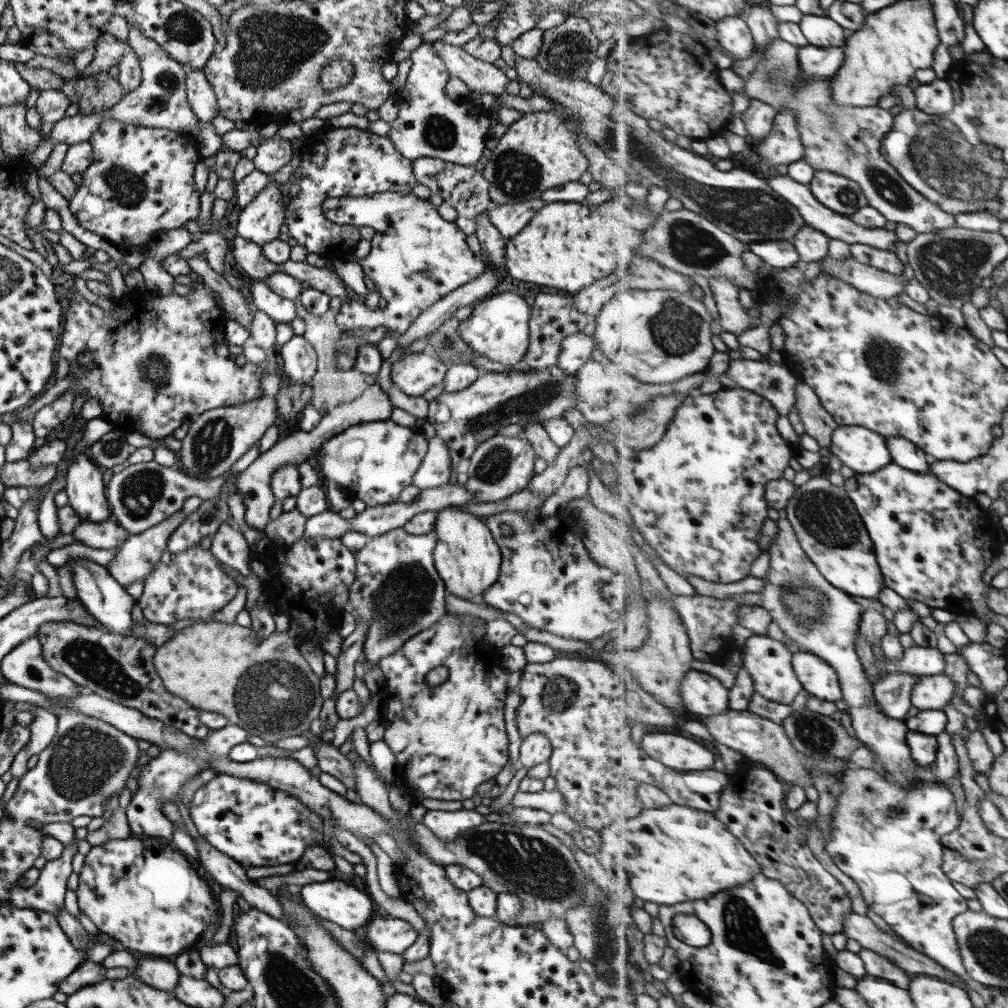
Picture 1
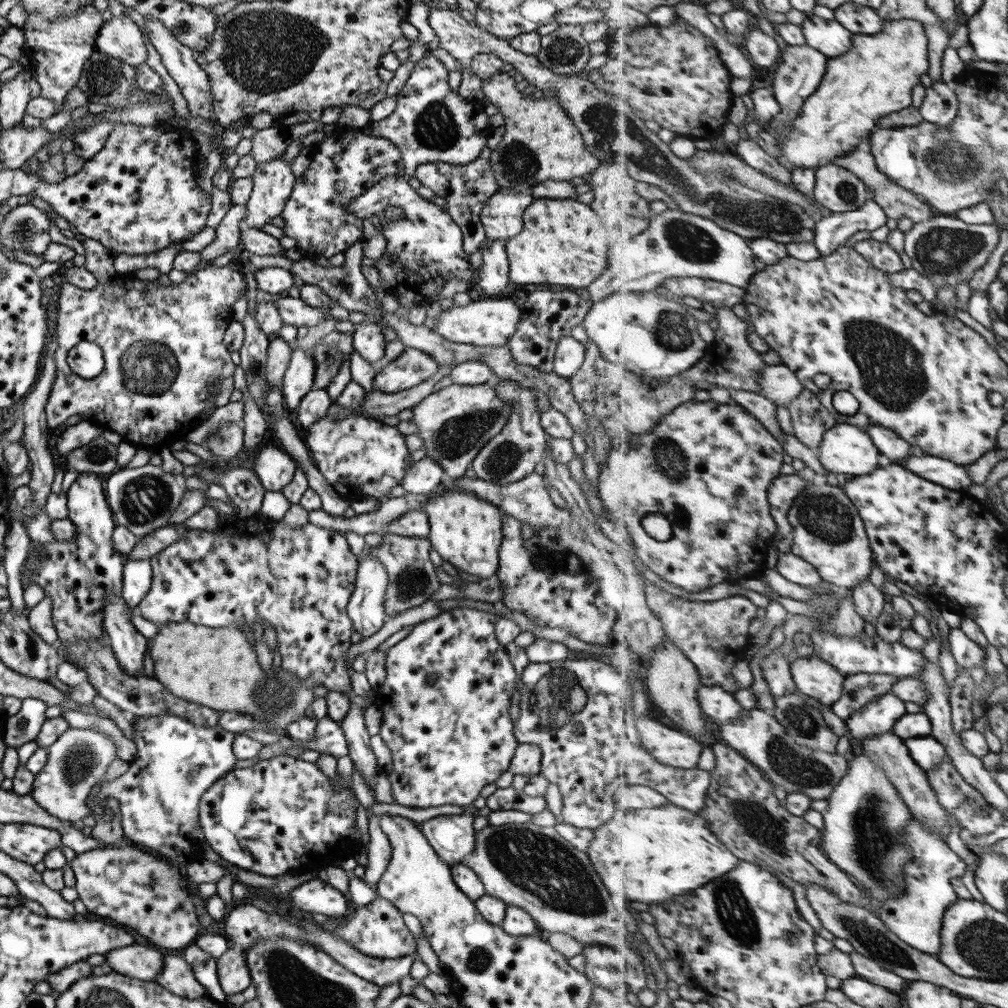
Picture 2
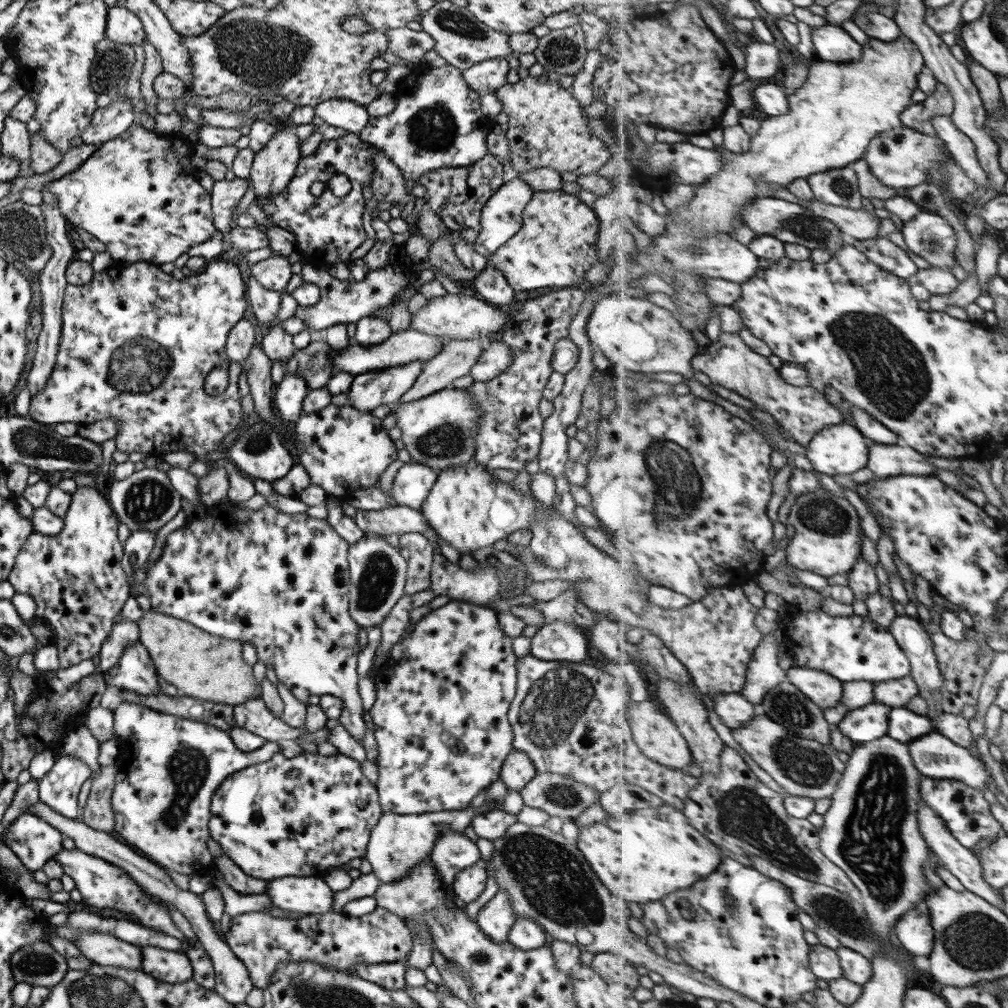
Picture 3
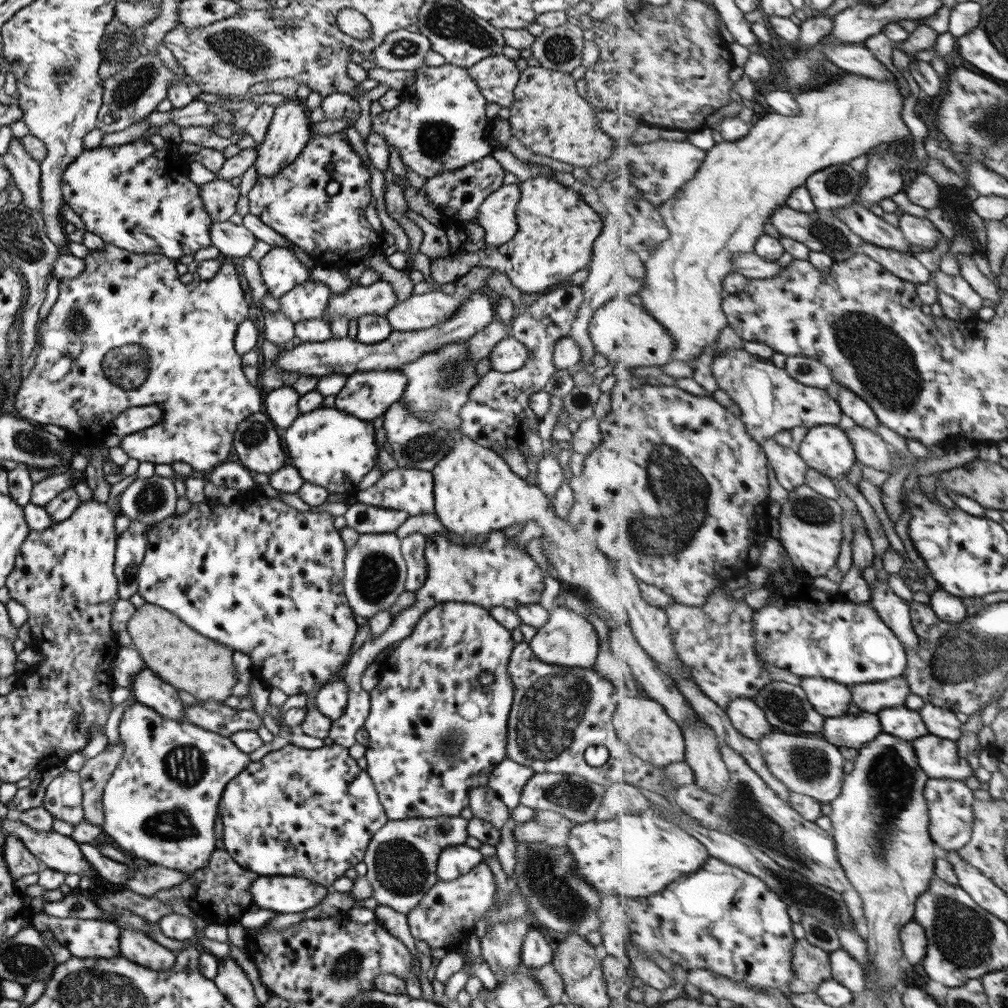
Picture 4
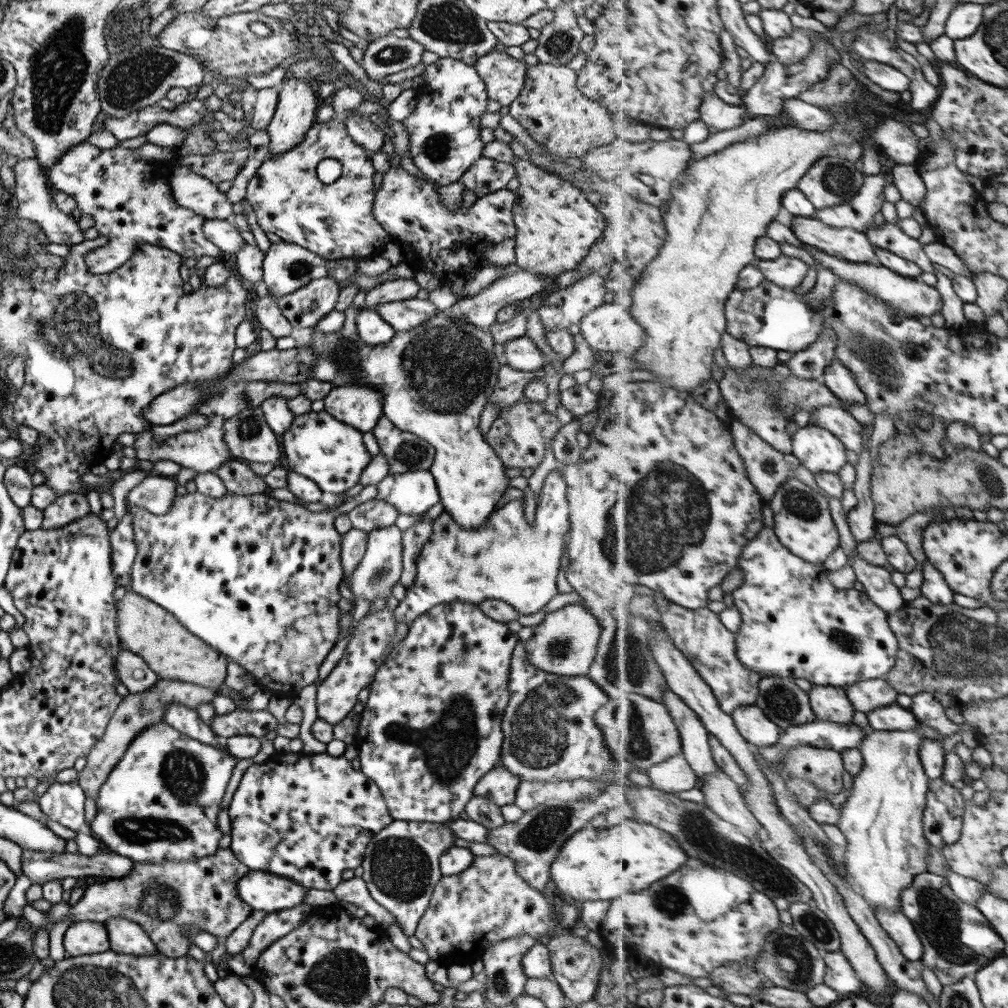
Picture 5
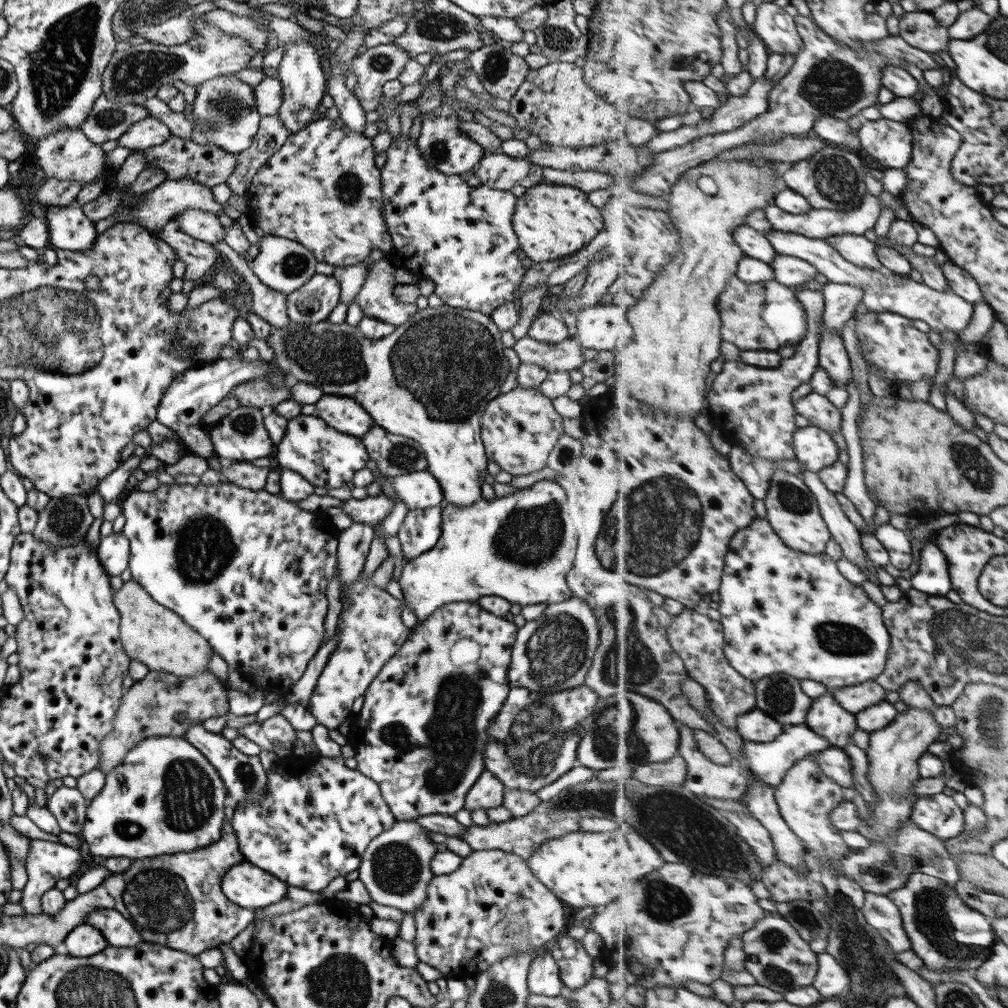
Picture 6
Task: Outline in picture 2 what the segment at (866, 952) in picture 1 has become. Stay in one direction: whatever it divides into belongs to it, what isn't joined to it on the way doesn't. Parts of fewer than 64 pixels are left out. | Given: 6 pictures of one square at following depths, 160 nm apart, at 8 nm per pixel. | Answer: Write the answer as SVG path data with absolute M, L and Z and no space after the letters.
M857 951L852 952L850 955L853 959L857 976L869 982L874 982L876 985L891 989L894 992L904 992L908 984L907 980L902 976L883 968L878 962L875 962L874 958L863 956Z

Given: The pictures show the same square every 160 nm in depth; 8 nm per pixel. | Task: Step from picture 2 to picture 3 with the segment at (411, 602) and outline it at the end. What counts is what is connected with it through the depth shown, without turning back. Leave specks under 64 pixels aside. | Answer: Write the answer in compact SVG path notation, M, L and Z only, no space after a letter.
M405 533L399 535L396 548L406 563L403 595L427 590L434 555L430 542L420 533Z

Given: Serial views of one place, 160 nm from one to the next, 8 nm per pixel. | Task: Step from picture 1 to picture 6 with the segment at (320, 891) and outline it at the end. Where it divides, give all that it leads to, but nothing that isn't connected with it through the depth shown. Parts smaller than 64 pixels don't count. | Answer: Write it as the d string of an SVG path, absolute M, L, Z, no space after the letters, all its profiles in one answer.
M244 861L225 871L220 887L231 902L253 910L283 900L288 886L272 874Z

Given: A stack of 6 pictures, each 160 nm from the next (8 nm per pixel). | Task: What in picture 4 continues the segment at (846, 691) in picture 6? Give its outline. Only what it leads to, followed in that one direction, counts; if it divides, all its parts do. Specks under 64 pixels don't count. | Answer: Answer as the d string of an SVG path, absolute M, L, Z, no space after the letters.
M905 677L854 685L851 688L854 704L861 706L863 711L869 710L875 714L885 708L904 706L907 696L912 693L909 681Z

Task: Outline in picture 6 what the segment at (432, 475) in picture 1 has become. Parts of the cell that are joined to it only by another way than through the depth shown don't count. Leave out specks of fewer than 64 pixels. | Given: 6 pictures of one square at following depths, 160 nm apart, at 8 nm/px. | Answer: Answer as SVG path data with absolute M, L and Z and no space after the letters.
M427 470L389 479L393 492L408 510L434 507L443 499L437 479Z

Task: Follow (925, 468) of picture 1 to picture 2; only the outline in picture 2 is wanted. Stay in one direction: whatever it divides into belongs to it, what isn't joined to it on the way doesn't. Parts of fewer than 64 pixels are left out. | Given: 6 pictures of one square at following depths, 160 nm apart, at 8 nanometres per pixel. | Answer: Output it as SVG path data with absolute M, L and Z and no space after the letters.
M870 426L867 432L872 436L877 448L886 455L891 462L902 462L916 452L910 442L907 442L899 433L883 426Z

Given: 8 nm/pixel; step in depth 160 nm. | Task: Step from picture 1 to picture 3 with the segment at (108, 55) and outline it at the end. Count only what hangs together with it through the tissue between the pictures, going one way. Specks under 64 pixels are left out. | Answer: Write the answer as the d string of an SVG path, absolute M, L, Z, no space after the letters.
M117 4L108 8L104 37L117 44L140 45L145 34L142 24L135 14L129 12L124 6Z

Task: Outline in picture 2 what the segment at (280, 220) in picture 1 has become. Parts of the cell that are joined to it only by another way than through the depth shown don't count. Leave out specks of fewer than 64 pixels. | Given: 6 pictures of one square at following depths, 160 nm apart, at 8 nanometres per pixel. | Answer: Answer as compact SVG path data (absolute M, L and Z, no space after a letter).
M278 156L267 162L257 162L257 166L252 173L252 188L245 205L245 218L242 226L260 229L263 224L267 224L271 218L277 216L282 211L285 201L289 198L295 177L289 169L290 163L285 162L282 156Z

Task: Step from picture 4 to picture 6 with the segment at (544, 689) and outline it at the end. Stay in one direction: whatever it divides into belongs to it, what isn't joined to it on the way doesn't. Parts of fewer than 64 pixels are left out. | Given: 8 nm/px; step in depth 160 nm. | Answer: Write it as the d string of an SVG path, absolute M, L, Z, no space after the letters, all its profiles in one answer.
M588 686L573 690L539 694L525 687L509 687L499 712L488 724L488 741L482 757L484 767L498 778L505 788L532 793L551 784L565 774L576 759L578 732L582 718L593 714L598 696Z

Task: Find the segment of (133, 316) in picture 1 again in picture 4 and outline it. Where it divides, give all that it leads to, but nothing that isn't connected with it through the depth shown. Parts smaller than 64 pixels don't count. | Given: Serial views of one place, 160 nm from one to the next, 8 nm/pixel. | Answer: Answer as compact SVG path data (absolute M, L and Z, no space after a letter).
M105 244L102 251L91 251L83 259L85 268L75 278L58 279L58 296L54 304L37 328L39 334L39 353L35 357L29 375L21 380L21 388L15 396L16 415L33 423L42 425L55 424L63 428L67 435L67 443L81 446L102 446L103 439L109 435L108 424L113 417L125 409L135 406L149 406L154 404L162 410L160 421L150 427L142 428L134 434L120 437L121 450L129 458L138 462L152 462L156 464L171 464L172 462L185 462L197 470L211 470L214 466L223 463L231 450L232 436L237 425L250 414L261 408L262 394L259 387L253 387L241 371L240 356L235 352L233 339L237 326L248 318L247 304L243 299L243 290L237 279L233 265L227 260L219 265L217 272L208 279L194 279L183 284L179 281L175 271L176 261L165 258L162 254L135 254L118 249L116 246Z

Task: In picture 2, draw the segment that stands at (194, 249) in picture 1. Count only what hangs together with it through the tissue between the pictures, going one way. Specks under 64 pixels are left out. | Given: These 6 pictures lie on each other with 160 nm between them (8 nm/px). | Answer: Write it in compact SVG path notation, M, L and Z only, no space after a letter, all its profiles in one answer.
M235 204L229 207L229 210L224 214L224 217L220 220L220 223L214 228L214 239L210 244L207 244L204 248L198 251L201 262L212 262L216 256L221 256L225 252L230 250L236 250L240 238L240 231L242 227L242 220L245 218L245 205Z

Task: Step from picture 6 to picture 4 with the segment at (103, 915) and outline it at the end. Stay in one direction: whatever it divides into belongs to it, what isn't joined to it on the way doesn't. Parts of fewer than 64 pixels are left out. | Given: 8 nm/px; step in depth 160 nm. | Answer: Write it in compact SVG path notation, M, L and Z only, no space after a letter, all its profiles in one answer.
M119 928L120 956L151 970L169 970L176 953L157 944L144 932L134 928Z

